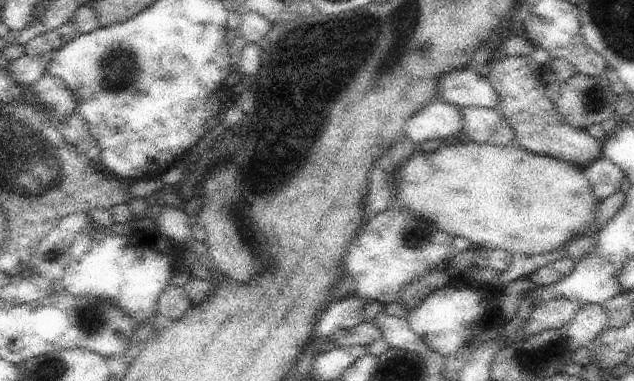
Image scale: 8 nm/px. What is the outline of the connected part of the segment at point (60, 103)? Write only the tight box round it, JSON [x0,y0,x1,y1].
[32,73,75,121]

